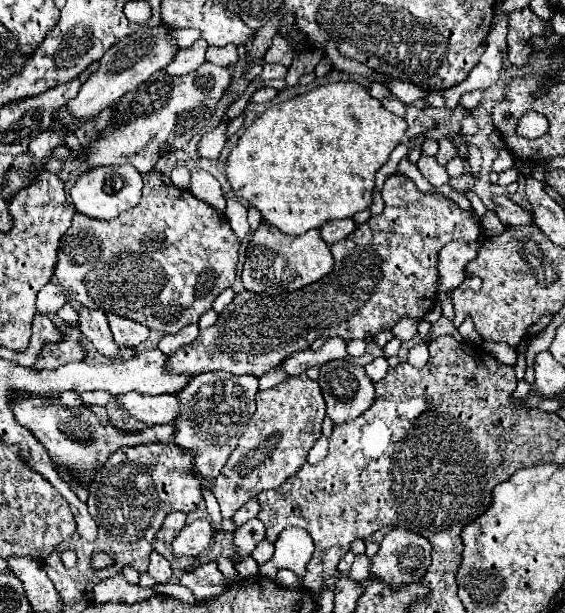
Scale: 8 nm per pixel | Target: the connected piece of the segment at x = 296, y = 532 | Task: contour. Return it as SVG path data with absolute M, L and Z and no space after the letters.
M283 529L275 541L275 553L271 561L261 565L259 573L275 579L279 569L291 569L299 579L303 579L313 549L313 539L309 533L305 533L305 529Z

